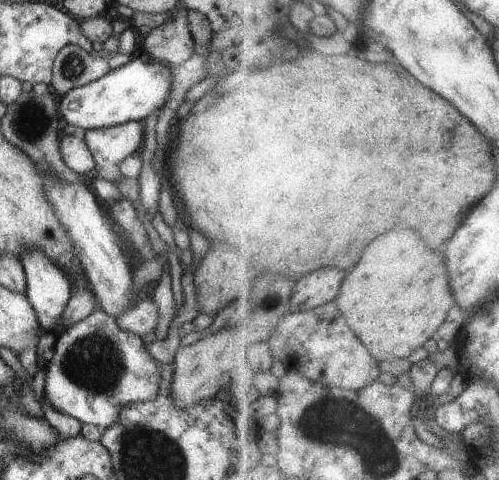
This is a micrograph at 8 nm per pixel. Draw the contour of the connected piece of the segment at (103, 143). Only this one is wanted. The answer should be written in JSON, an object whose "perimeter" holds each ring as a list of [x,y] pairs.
{"perimeter":[[[130,121],[118,126],[92,129],[81,133],[88,150],[94,157],[95,169],[98,171],[95,179],[103,178],[115,184],[118,179],[124,177],[118,168],[118,163],[122,162],[127,156],[138,152],[143,146],[145,139],[144,128],[145,122],[143,121]]]}

